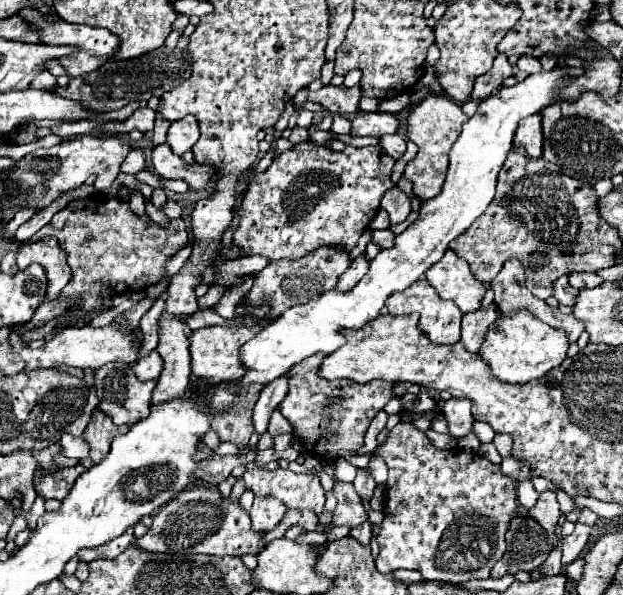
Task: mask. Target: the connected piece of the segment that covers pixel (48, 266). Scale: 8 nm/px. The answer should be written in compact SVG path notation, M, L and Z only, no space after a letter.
M41 239L33 245L23 245L17 253L17 265L23 271L31 263L39 263L45 269L47 275L47 301L53 301L59 297L59 291L65 287L65 283L71 279L71 269L67 267L67 261L63 259L63 251L59 251L59 245L55 239Z

